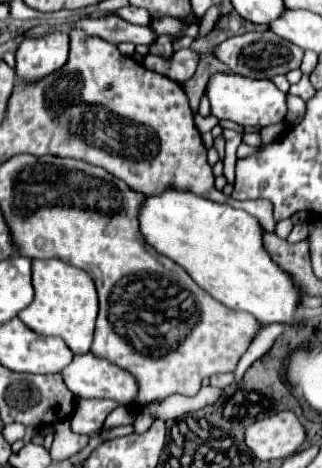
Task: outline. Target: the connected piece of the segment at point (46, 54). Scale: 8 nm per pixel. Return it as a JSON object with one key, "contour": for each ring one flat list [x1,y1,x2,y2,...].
{"contour":[[50,33,40,39,26,39,16,51,16,75,20,83,36,83,46,75,64,67,68,59,68,33]]}

